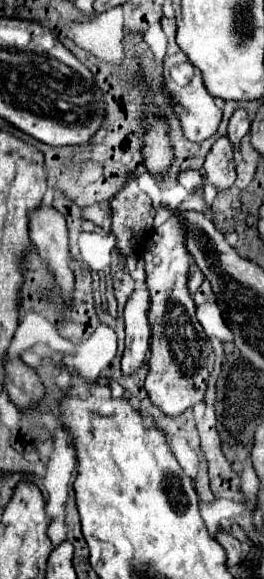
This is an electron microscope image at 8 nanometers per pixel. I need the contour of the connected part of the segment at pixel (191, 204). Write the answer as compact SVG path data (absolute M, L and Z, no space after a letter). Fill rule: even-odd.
M195 190L185 202L179 204L177 210L199 210L199 212L203 212L203 214L209 214L209 212L211 212L211 210L209 210L209 204L207 204L207 200L205 200L205 196L203 196L203 190Z

